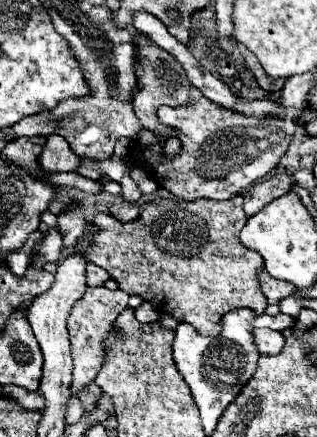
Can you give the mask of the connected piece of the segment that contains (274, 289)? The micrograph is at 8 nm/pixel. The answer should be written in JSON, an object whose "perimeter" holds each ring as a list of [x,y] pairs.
{"perimeter":[[[261,272],[259,282],[261,282],[261,290],[267,296],[267,302],[269,304],[277,304],[281,298],[291,296],[295,292],[295,286],[293,284],[285,282],[285,280],[275,280],[267,272]]]}

